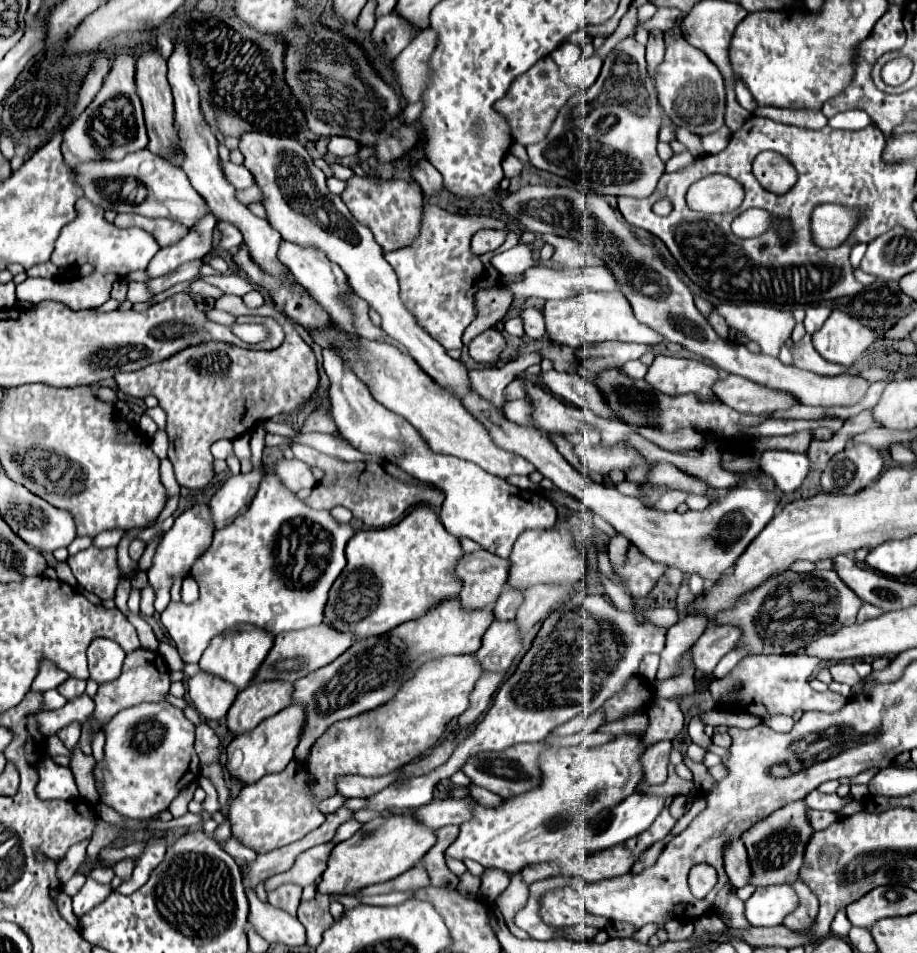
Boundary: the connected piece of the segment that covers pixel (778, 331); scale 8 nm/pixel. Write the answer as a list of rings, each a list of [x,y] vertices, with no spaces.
[[[724,302],[717,306],[717,311],[725,317],[729,327],[757,341],[767,355],[777,355],[795,327],[791,309],[776,305]]]

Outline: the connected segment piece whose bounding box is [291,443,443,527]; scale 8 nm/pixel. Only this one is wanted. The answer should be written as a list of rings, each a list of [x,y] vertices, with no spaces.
[[[295,443],[291,447],[295,457],[301,457],[307,465],[315,465],[319,469],[325,469],[325,477],[321,483],[315,485],[313,493],[307,497],[307,503],[313,509],[333,509],[337,505],[347,507],[353,517],[361,519],[367,527],[389,527],[395,525],[405,517],[405,511],[413,505],[429,505],[429,507],[441,507],[443,495],[427,489],[427,487],[415,487],[415,485],[405,485],[399,479],[387,475],[381,465],[375,463],[345,463],[339,461],[337,457],[325,455],[315,451],[313,447]]]

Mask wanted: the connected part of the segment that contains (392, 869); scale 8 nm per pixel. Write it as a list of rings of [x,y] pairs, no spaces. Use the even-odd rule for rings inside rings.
[[[411,813],[373,819],[365,823],[351,839],[333,849],[329,865],[321,875],[321,883],[317,885],[317,893],[353,895],[363,887],[395,879],[397,875],[415,867],[433,845],[435,833],[411,817]]]

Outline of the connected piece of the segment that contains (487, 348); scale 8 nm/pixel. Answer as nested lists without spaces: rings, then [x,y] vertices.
[[[487,329],[469,343],[469,355],[475,363],[493,367],[499,361],[499,355],[505,347],[507,347],[507,339],[499,331]]]

